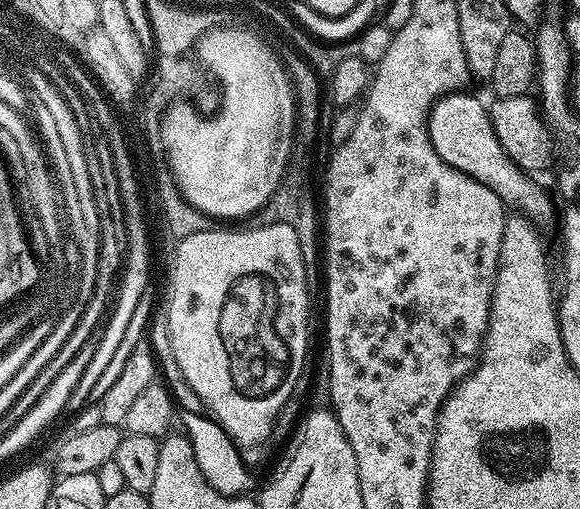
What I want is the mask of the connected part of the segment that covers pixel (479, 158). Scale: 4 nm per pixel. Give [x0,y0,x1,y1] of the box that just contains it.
[428,93,558,226]

